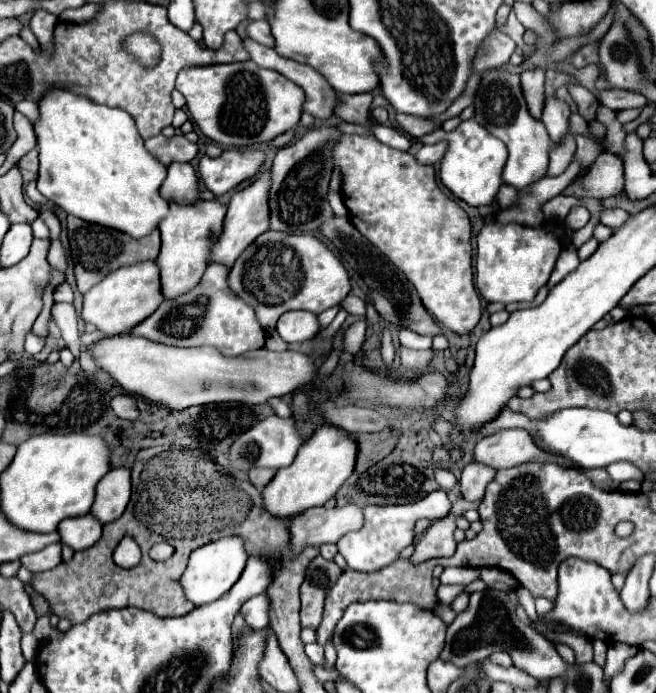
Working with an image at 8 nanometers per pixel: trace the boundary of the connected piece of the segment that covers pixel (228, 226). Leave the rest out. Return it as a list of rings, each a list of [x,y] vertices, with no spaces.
[[[270,171],[260,173],[260,177],[250,187],[234,193],[234,197],[232,197],[232,201],[228,205],[228,213],[226,213],[226,219],[224,219],[220,239],[216,243],[212,243],[212,247],[210,247],[210,265],[220,263],[224,267],[232,267],[232,263],[240,257],[240,253],[258,235],[268,231],[268,223],[270,223],[270,217],[268,217],[268,189],[270,189],[268,175],[270,175]]]

